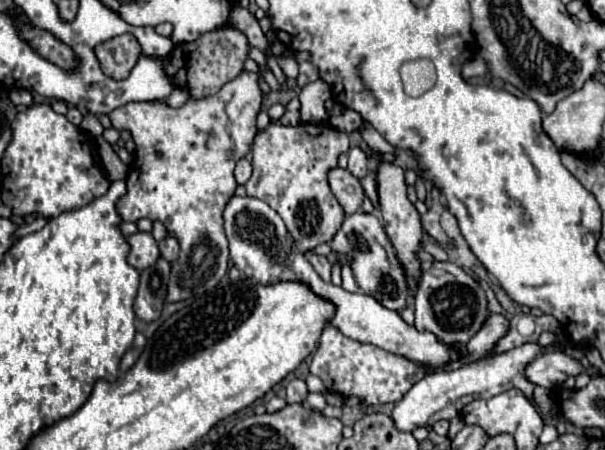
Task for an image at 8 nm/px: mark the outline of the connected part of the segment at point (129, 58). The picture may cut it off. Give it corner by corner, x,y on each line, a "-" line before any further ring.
124,34
124,36
116,36
102,42
96,48
96,54
102,64
102,70
110,78
124,80
130,74
130,70
136,66
142,54
142,48
132,34

